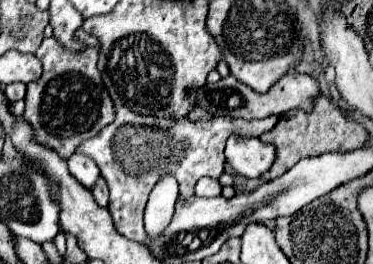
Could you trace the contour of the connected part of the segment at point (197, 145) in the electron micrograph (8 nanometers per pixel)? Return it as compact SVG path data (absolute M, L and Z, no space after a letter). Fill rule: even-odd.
M117 107L117 109L115 109L115 121L113 121L113 123L109 123L107 127L103 127L103 129L101 129L101 131L99 131L95 137L91 137L91 139L83 141L83 143L77 147L77 153L83 153L83 155L91 157L91 159L97 163L97 167L101 169L101 177L107 181L107 187L109 187L109 209L117 209L117 215L119 215L119 211L121 211L121 213L125 213L125 215L121 215L121 217L129 217L129 211L133 211L133 217L135 217L135 233L137 233L137 241L139 241L139 243L145 243L145 241L147 241L147 233L145 233L145 227L143 227L143 211L145 211L145 205L147 205L147 197L149 197L149 193L151 193L153 185L159 181L159 177L163 177L163 175L167 175L167 173L175 175L175 179L179 181L179 193L181 193L183 197L193 197L193 187L195 187L195 183L199 181L199 177L203 177L203 175L209 175L209 177L219 177L219 175L223 173L223 161L225 161L225 159L223 159L223 149L225 149L225 141L229 139L229 135L241 135L241 137L259 137L261 133L269 131L271 127L275 127L277 119L279 119L279 117L265 117L265 119L261 119L261 121L245 121L245 119L233 119L233 117L213 117L213 119L209 119L209 121L189 121L189 119L157 119L157 117L137 115L137 113L133 113L131 109L127 109L127 107Z

